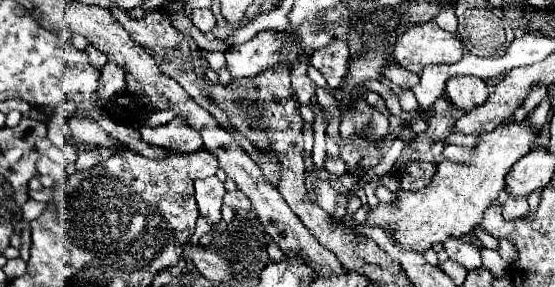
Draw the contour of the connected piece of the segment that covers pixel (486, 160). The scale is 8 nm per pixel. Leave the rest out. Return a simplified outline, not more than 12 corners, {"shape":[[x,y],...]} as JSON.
{"shape":[[527,119],[477,137],[467,163],[369,209],[363,225],[423,253],[469,235],[539,133]]}

